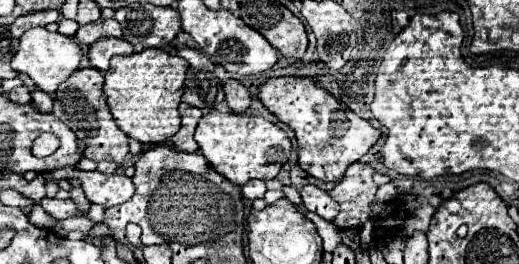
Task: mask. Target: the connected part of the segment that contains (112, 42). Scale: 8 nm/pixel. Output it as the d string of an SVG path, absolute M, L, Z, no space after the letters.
M103 38L99 42L93 42L89 46L89 64L93 68L99 68L101 72L105 72L109 68L109 60L111 56L115 54L123 54L123 56L129 56L133 52L133 46L123 40L123 38Z

